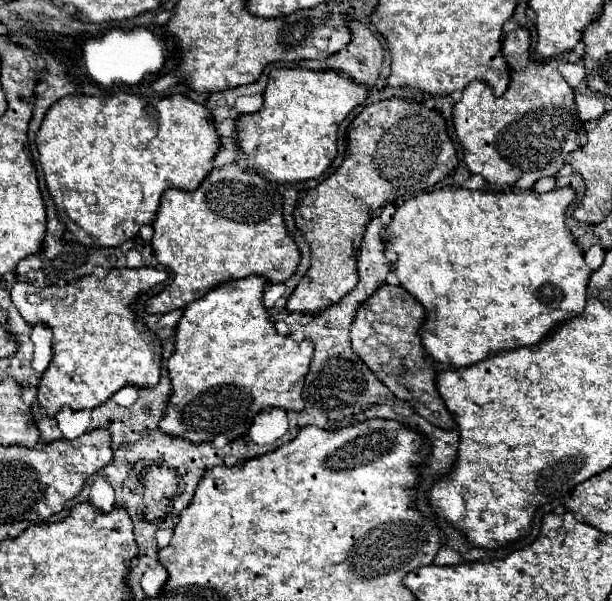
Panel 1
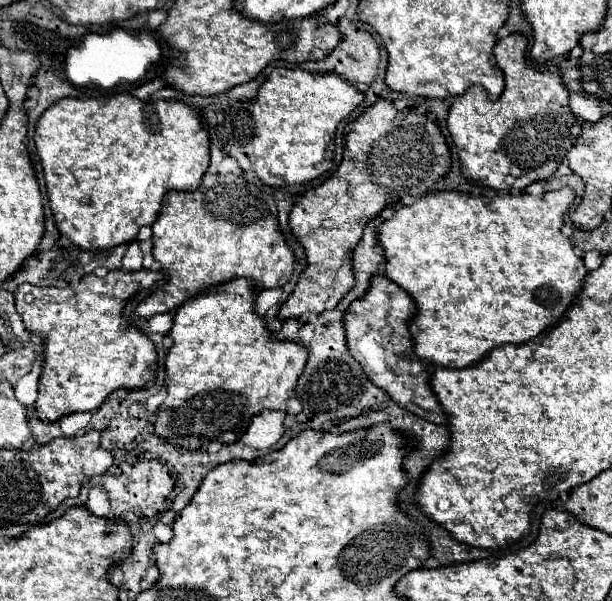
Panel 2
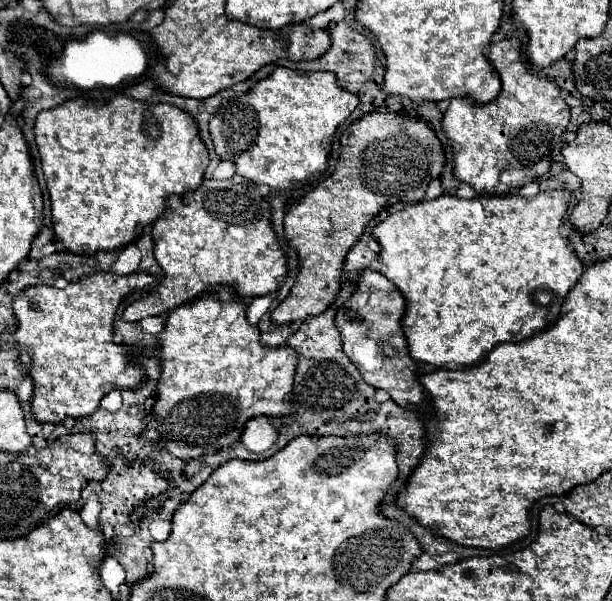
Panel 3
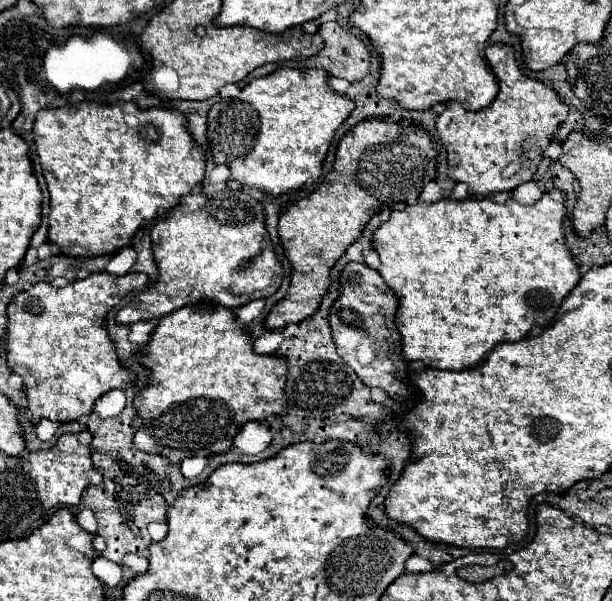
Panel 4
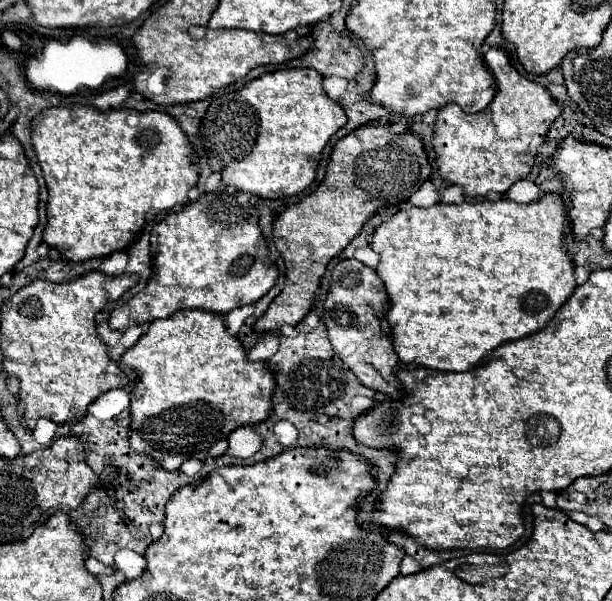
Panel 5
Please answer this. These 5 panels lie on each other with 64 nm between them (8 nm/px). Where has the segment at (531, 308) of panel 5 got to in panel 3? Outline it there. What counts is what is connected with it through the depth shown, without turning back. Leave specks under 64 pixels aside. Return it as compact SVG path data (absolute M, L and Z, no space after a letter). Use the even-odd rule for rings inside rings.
M550 190L550 192L540 192L534 198L522 198L522 196L478 196L478 198L458 198L450 194L442 194L434 200L424 200L412 206L406 206L404 210L390 214L386 220L382 220L374 228L374 238L378 234L378 244L380 244L380 260L386 264L386 278L392 280L398 290L406 298L406 314L402 318L402 328L406 332L406 340L410 346L410 354L418 362L428 362L436 368L446 368L446 370L458 370L476 364L482 360L494 344L502 342L522 342L530 338L534 332L548 328L552 322L556 322L560 308L564 304L566 294L576 286L578 278L584 272L584 264L578 260L578 256L568 248L568 240L560 234L562 218L568 210L570 204L570 192L568 190Z

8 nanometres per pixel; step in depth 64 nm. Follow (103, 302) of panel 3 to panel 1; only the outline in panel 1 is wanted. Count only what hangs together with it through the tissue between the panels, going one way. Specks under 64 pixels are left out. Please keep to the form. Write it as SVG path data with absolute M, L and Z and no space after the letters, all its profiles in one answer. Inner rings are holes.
M140 266L140 268L114 268L106 274L106 278L98 280L94 276L84 276L74 284L66 286L48 286L38 288L28 282L16 282L10 290L12 302L28 324L44 322L54 330L54 358L44 372L38 386L38 402L46 408L48 416L56 416L60 408L70 406L72 410L94 410L104 404L114 392L124 386L154 386L160 380L160 362L162 362L162 340L138 318L136 332L136 314L132 312L132 302L146 294L152 286L164 282L168 278L166 270Z

